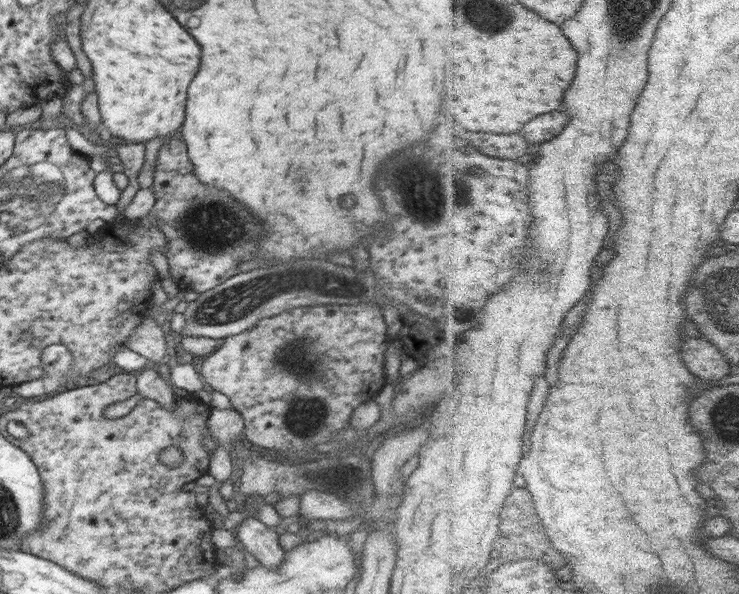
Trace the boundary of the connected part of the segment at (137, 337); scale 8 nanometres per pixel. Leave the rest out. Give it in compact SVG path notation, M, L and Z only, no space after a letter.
M146 315L126 342L128 349L141 354L148 362L163 362L169 353L170 345L157 320L153 315Z

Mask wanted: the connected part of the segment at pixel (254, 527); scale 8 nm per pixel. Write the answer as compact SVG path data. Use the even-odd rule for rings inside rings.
M254 513L248 514L246 520L242 520L238 526L237 538L242 548L268 570L279 568L287 555L278 543L278 537L274 528L255 520Z

